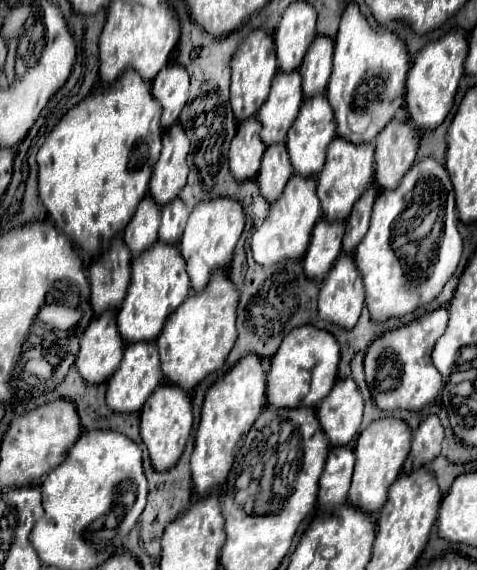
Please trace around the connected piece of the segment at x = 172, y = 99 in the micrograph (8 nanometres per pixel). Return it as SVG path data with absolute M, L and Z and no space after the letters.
M181 64L165 66L151 84L153 96L161 104L161 124L169 128L177 122L187 98L189 98L189 74Z

